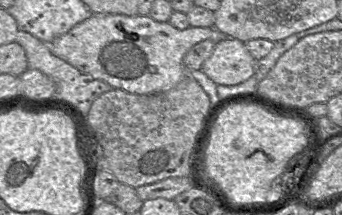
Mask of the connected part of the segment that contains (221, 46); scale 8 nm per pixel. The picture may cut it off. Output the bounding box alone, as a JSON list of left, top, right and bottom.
[201,38,254,86]

